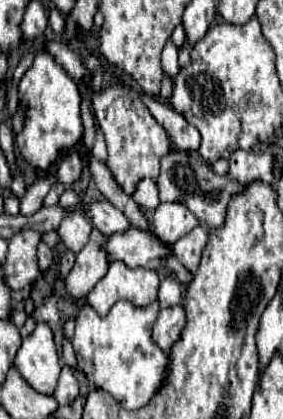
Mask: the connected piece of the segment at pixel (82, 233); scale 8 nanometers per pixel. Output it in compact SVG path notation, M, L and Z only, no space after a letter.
M71 211L61 221L61 227L57 229L57 233L59 233L59 237L67 249L71 249L73 253L79 253L89 241L91 225L87 223L87 219L81 213Z

